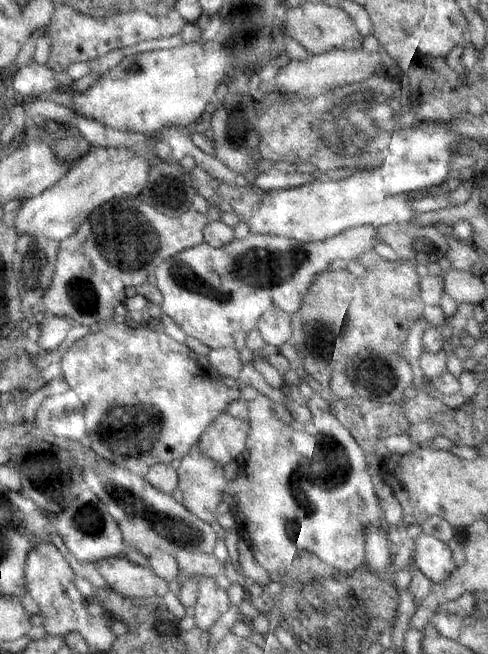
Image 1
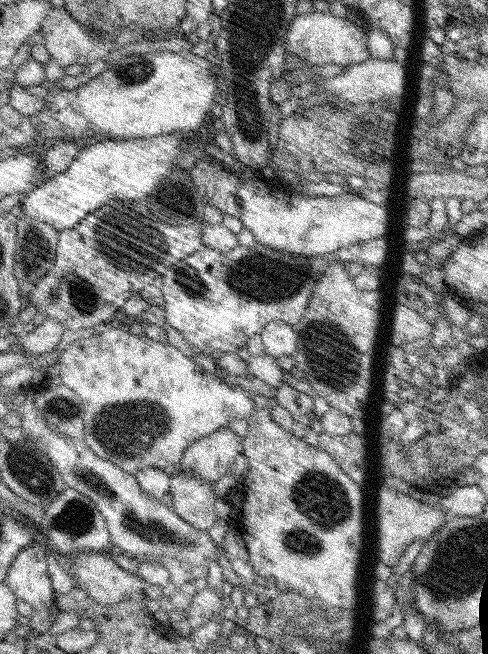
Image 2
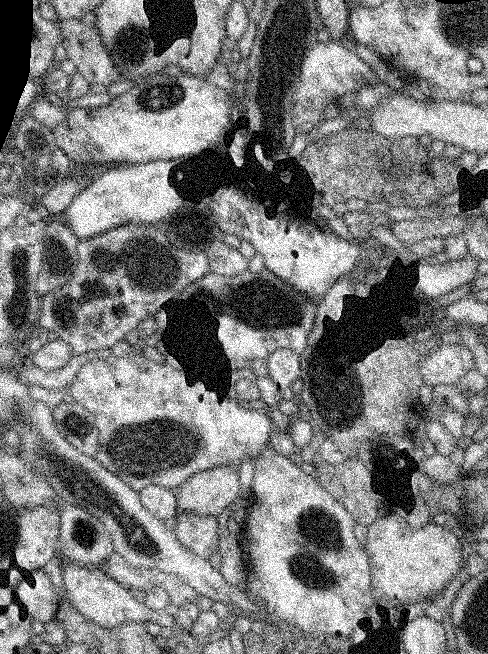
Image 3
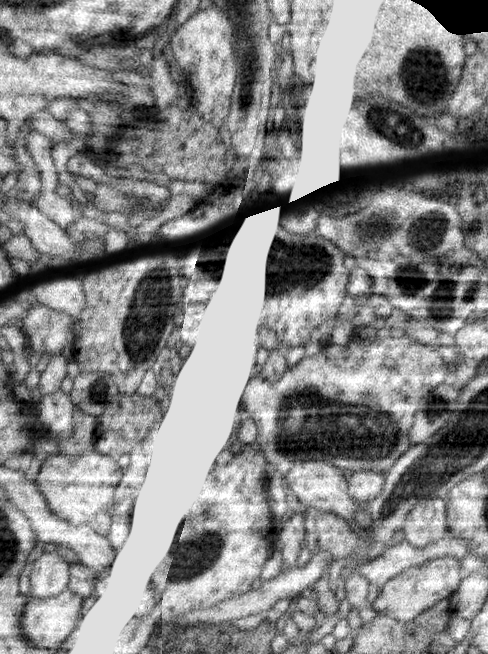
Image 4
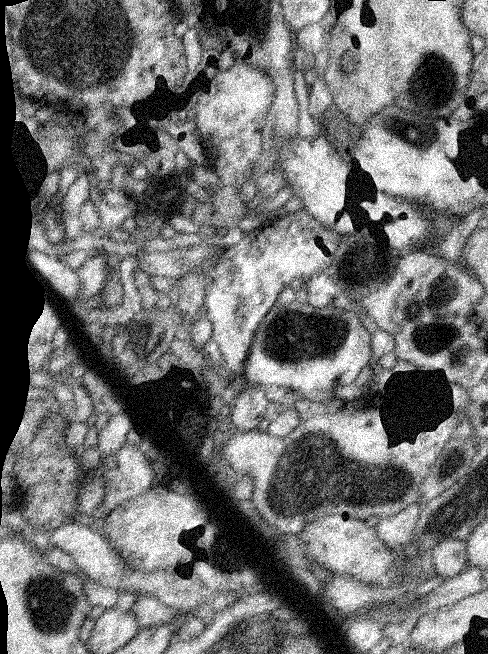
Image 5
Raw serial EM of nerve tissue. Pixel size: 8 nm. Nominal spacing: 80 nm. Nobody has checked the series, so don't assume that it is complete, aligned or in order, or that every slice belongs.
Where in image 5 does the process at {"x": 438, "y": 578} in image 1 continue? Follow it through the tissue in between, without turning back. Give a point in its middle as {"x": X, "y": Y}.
{"x": 114, "y": 630}

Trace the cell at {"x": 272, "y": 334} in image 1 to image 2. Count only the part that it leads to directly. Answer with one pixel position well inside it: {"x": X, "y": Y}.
{"x": 279, "y": 341}

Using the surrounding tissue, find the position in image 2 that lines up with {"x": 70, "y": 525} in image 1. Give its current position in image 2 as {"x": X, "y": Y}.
{"x": 54, "y": 524}

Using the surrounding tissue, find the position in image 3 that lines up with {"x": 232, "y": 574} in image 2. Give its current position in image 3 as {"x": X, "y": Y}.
{"x": 226, "y": 598}

